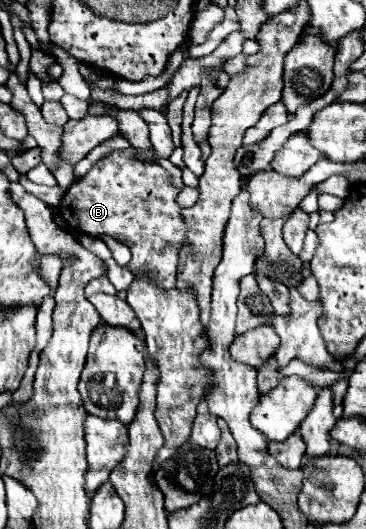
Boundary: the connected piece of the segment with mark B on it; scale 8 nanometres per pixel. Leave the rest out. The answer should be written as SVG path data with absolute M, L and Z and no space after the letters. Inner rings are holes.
M132 148L112 152L80 180L66 190L60 216L70 228L82 230L84 234L100 238L108 234L126 242L132 252L128 264L130 272L150 272L156 276L158 286L174 288L176 268L182 244L186 244L186 222L180 216L180 204L176 196L180 188L172 184L172 176L158 164L144 164L136 158ZM126 238L126 240L124 240Z

